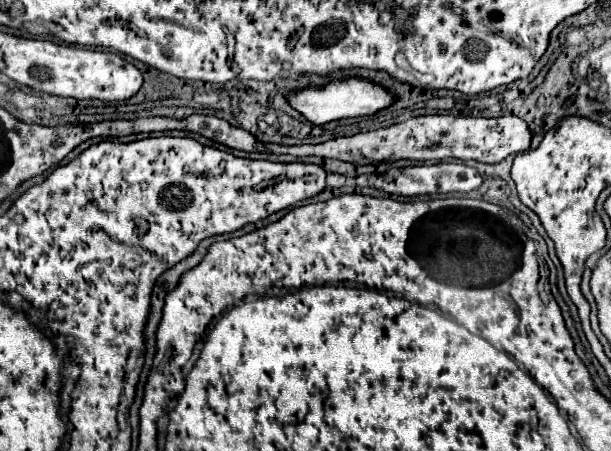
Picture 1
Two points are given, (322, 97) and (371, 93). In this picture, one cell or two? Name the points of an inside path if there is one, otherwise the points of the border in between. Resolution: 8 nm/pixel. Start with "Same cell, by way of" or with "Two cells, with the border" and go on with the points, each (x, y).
Same cell, by way of (347, 101)

